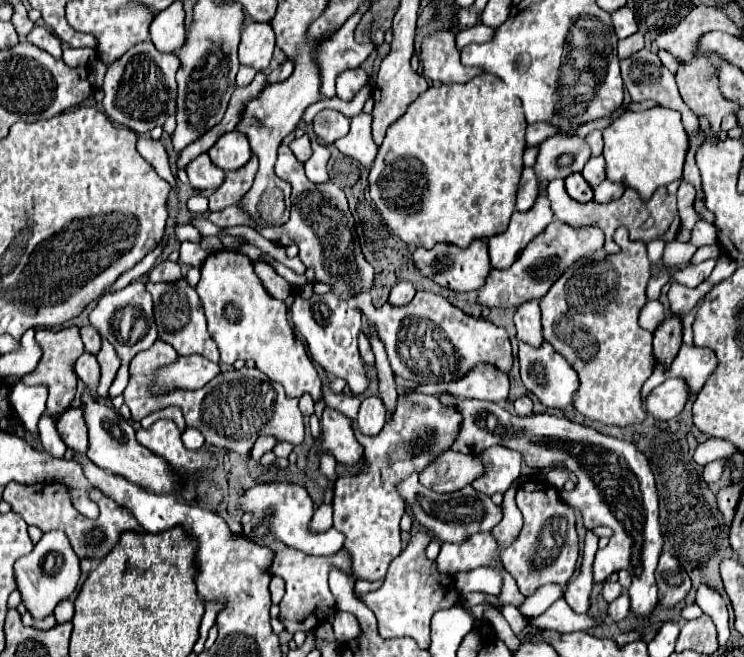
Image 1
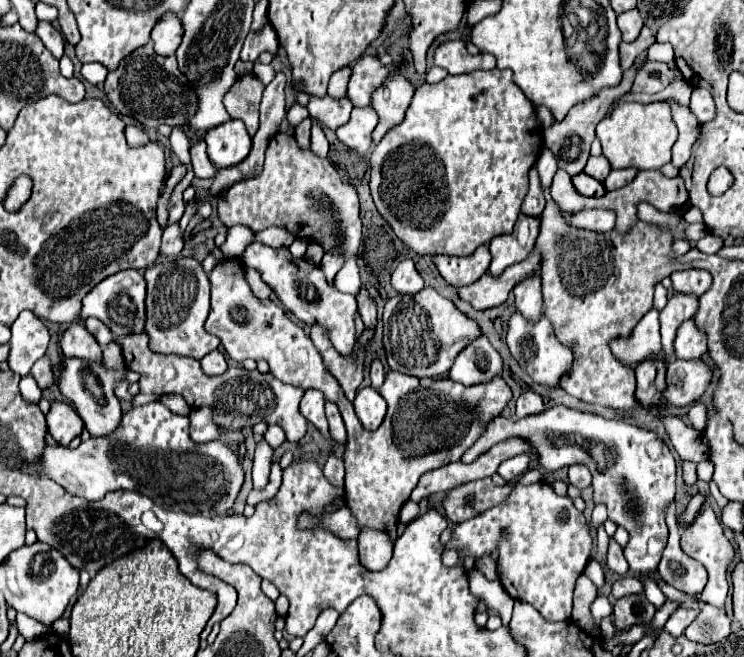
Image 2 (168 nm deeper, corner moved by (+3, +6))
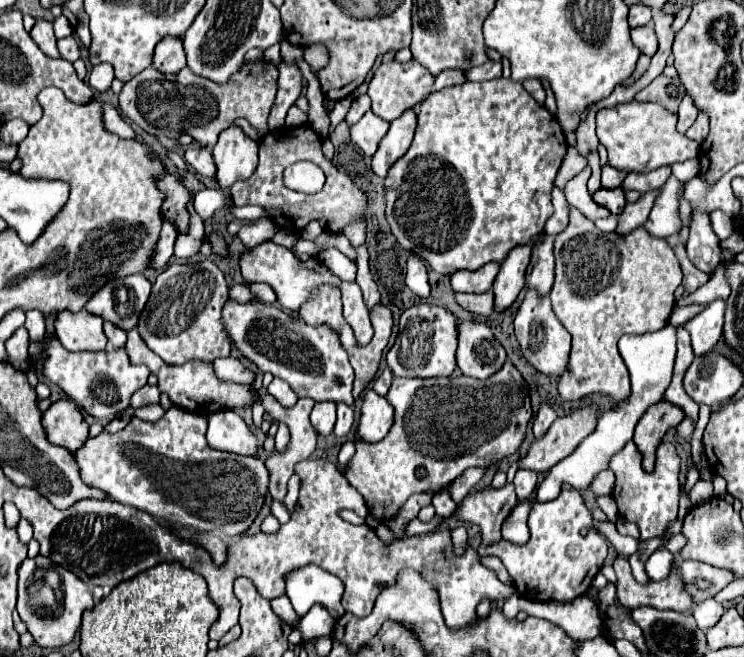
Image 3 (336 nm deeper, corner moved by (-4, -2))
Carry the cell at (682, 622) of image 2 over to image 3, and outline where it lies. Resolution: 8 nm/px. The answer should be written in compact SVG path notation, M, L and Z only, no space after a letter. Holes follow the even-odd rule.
M707 598L707 600L699 602L697 608L693 610L693 616L695 616L697 626L701 630L709 630L711 626L715 626L721 620L723 614L725 614L725 606L719 604L719 602L715 602L713 598Z

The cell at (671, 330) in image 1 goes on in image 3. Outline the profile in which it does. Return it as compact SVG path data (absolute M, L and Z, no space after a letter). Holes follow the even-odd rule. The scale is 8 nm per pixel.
M661 400L657 402L653 408L649 408L641 420L637 422L635 428L635 436L633 442L637 444L639 452L643 454L643 470L645 472L653 472L655 468L655 450L661 444L665 432L669 428L675 428L679 424L679 420L683 420L683 412L681 408Z

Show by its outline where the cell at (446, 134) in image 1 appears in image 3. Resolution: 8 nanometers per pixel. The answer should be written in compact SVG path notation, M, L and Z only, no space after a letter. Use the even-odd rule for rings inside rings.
M497 78L491 82L477 82L477 84L465 82L461 86L449 86L439 92L433 92L419 106L417 132L415 132L411 148L407 150L407 154L401 160L397 160L397 164L393 164L393 168L389 170L389 174L385 178L387 222L391 226L391 232L405 250L411 250L413 254L423 258L435 272L439 272L443 276L445 274L451 276L457 270L477 270L487 262L503 262L505 256L509 254L509 250L513 250L519 244L529 244L535 236L539 236L543 232L547 218L553 214L551 190L555 184L557 170L565 158L565 152L567 152L567 142L565 142L565 134L563 134L557 118L553 118L553 114L545 106L537 104L535 98L521 86L521 82Z

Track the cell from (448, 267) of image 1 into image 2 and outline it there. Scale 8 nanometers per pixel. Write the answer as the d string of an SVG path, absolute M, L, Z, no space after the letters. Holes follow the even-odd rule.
M484 244L484 246L476 248L476 252L472 256L438 254L432 260L434 260L434 266L438 268L440 276L448 284L452 284L456 288L462 288L462 286L474 284L488 270L490 252L488 252L488 246Z

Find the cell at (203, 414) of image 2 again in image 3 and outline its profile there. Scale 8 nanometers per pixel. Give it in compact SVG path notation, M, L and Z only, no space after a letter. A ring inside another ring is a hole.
M217 410L209 414L207 428L209 446L241 456L257 456L261 444L257 436L247 428L245 420L235 410Z

